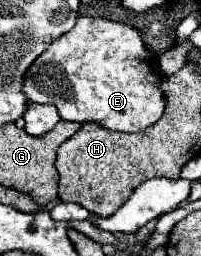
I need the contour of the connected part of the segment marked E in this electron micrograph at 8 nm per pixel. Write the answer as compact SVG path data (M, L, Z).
M77 17L75 27L57 37L43 55L39 55L27 73L23 75L23 95L27 101L33 103L51 103L59 109L61 119L65 121L77 121L87 123L95 121L101 123L107 129L113 131L141 131L149 125L153 125L165 109L163 93L159 89L163 75L157 71L155 59L151 59L151 53L145 49L141 41L141 33L135 27L129 27L125 23L109 21L109 19L93 19L93 17Z

